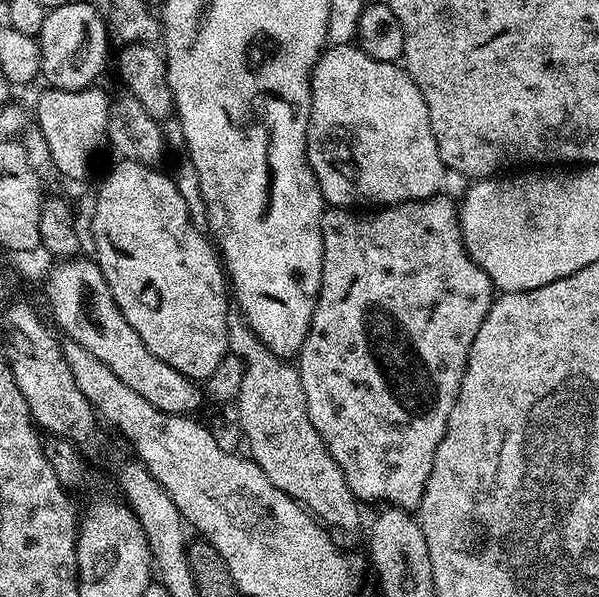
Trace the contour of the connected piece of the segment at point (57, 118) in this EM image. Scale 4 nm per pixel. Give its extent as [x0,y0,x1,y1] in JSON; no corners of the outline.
[37,87,110,180]

